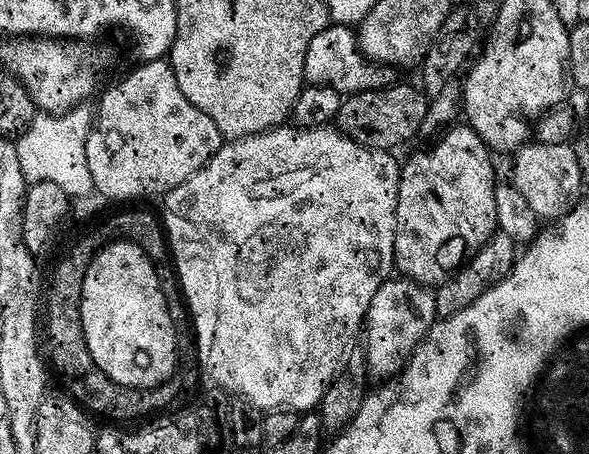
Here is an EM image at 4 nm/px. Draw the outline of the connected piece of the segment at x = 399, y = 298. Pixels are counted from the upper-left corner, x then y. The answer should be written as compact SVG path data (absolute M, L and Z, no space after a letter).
M403 277L383 282L372 297L364 324L366 368L371 367L372 359L406 359L413 347L423 342L436 318L436 298L429 288Z

